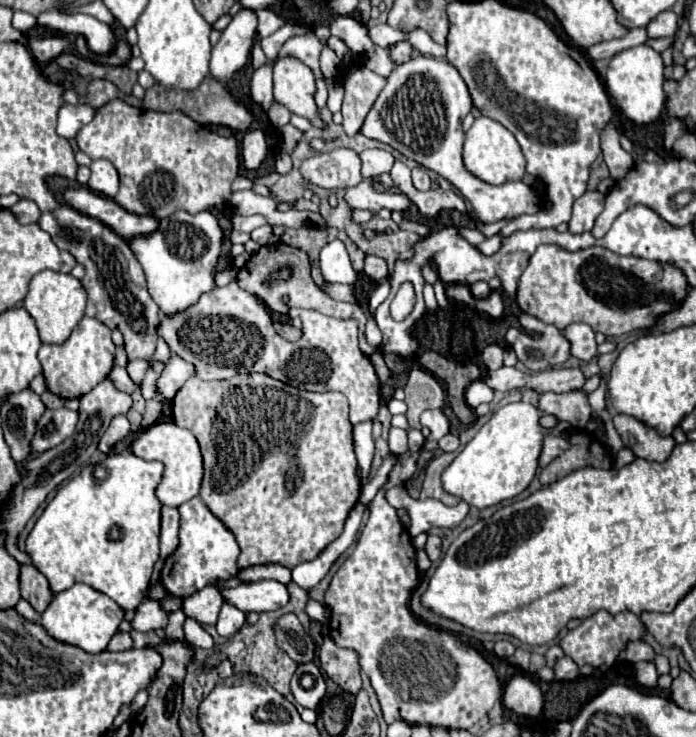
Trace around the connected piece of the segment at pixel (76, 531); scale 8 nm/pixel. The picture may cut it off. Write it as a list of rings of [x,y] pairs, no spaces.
[[[127,450],[127,454],[107,456],[101,468],[107,474],[103,480],[95,478],[93,466],[85,466],[73,480],[57,490],[55,498],[47,504],[45,512],[35,522],[35,528],[27,536],[27,554],[33,566],[49,580],[49,586],[55,594],[77,582],[83,582],[93,590],[107,594],[123,610],[135,610],[143,600],[151,580],[153,564],[159,558],[161,504],[155,496],[155,488],[161,482],[163,464],[137,458]]]

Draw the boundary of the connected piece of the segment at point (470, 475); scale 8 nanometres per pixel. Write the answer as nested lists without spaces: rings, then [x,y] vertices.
[[[513,402],[499,408],[489,422],[473,436],[473,440],[457,454],[457,458],[443,470],[441,486],[447,494],[453,494],[465,500],[469,506],[485,508],[501,500],[515,498],[521,494],[537,472],[537,460],[541,454],[541,444],[545,434],[565,436],[565,428],[571,428],[565,422],[549,432],[537,424],[541,412],[537,406],[527,402]]]

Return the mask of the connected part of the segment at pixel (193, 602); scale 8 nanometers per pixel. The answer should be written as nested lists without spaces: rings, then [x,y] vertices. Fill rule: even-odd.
[[[205,586],[203,590],[195,592],[193,596],[185,598],[183,612],[189,618],[195,618],[199,624],[215,624],[217,614],[221,606],[225,604],[225,598],[217,586]]]

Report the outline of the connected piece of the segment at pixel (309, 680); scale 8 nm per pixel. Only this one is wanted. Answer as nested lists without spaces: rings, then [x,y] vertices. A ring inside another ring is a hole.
[[[313,662],[301,664],[297,668],[297,672],[293,674],[291,692],[301,706],[317,708],[321,698],[325,696],[325,690],[327,690],[327,686],[325,686],[325,680],[323,680],[317,664],[313,664]]]

